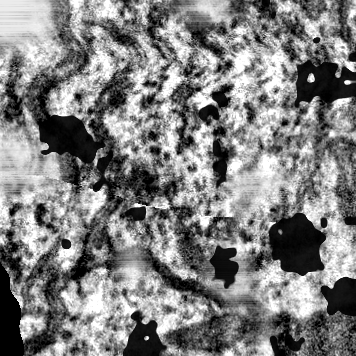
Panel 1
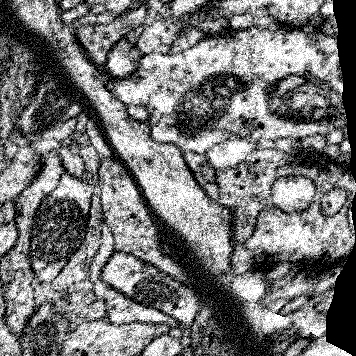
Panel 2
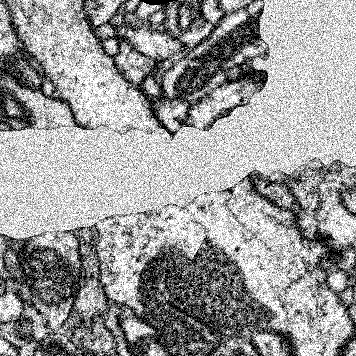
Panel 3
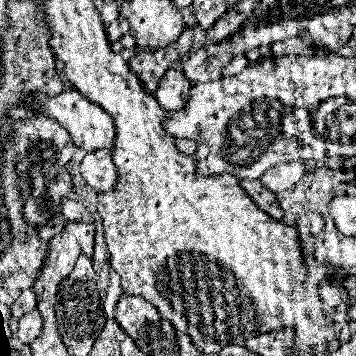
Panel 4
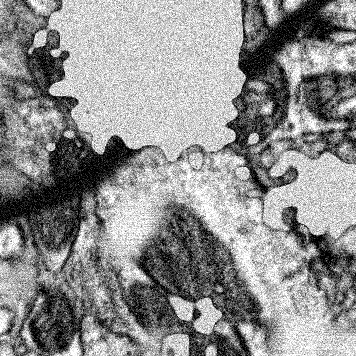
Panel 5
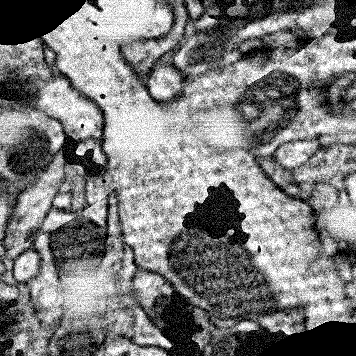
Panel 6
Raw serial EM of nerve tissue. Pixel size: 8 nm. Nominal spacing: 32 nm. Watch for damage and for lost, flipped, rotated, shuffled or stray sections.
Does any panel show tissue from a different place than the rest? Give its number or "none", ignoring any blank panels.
1

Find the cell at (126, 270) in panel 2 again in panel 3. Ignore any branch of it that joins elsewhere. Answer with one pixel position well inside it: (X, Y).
(183, 336)

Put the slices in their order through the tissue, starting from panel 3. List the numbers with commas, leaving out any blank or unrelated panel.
3, 5, 6, 4, 2

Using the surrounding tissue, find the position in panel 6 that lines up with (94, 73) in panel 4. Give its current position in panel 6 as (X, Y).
(84, 64)

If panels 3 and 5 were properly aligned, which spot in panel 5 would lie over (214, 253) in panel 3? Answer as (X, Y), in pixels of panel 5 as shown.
(206, 238)

